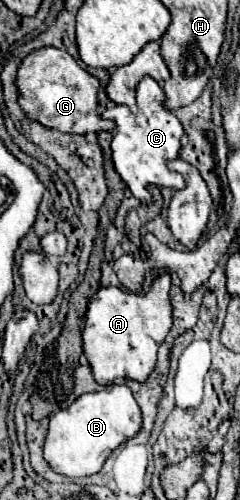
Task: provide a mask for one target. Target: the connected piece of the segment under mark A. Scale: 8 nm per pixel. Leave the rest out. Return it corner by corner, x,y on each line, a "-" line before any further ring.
158,275
146,291
132,293
118,287
100,287
84,315
84,355
88,357
92,377
100,385
112,385
116,377
146,381
156,363
156,351
170,331
172,305
168,299
170,275

